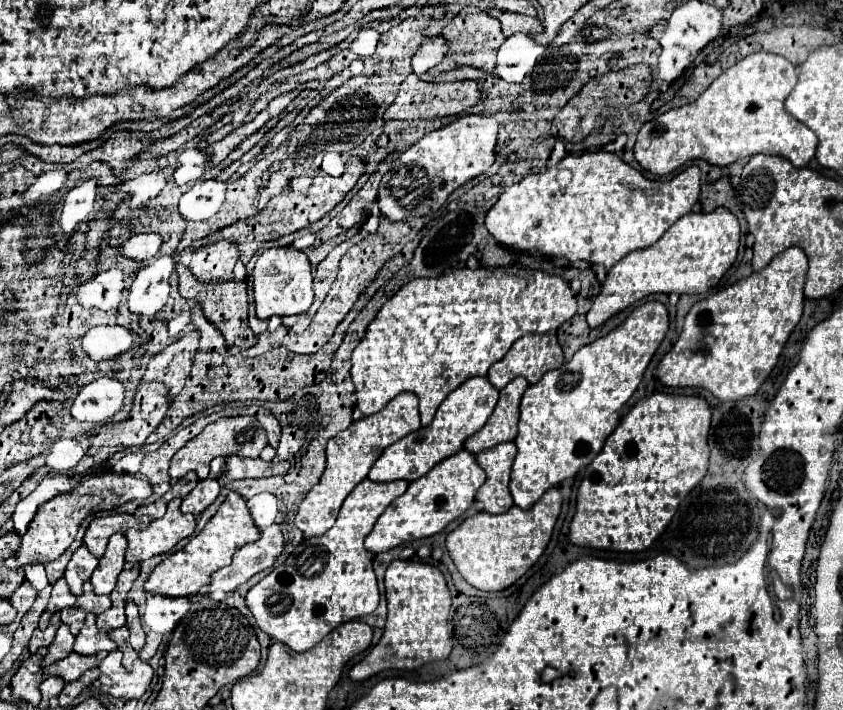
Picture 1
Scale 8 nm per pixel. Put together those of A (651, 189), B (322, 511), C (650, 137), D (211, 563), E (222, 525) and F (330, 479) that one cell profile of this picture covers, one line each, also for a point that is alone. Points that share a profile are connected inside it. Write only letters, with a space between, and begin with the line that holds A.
A
B F
C
D E

